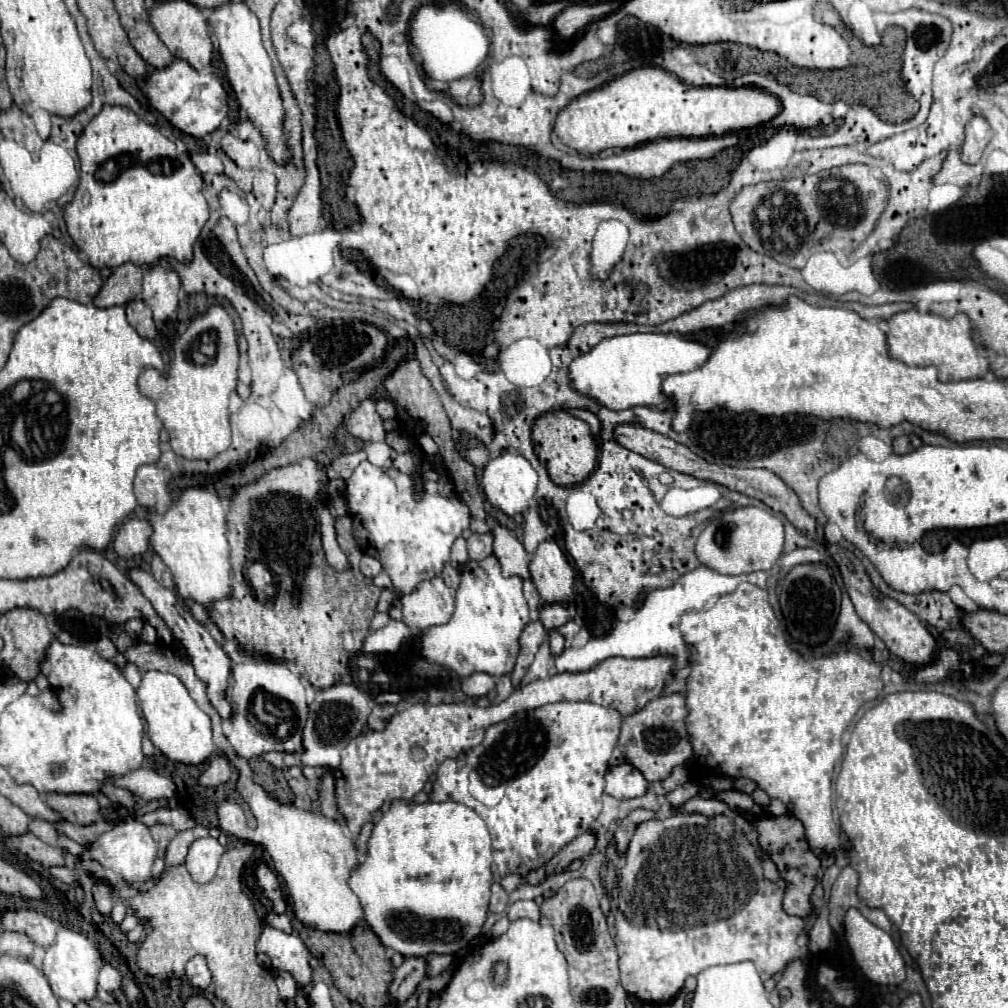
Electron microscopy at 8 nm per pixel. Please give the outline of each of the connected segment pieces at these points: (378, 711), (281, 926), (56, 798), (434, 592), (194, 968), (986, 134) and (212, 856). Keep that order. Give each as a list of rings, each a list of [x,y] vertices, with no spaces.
[[[375,705],[373,707],[373,711],[371,711],[371,715],[369,715],[369,721],[367,721],[367,725],[369,725],[369,729],[373,729],[373,731],[383,731],[385,729],[385,723],[393,717],[397,713],[397,709],[393,707],[393,705]]]
[[[269,913],[267,923],[273,925],[275,929],[283,931],[283,933],[291,933],[291,919],[289,919],[287,915],[275,915],[275,913]]]
[[[45,793],[45,803],[75,825],[91,825],[99,819],[99,803],[87,793]]]
[[[441,577],[423,581],[415,593],[401,597],[405,625],[417,631],[425,631],[429,627],[447,623],[455,607],[453,595],[455,591],[451,591]]]
[[[193,957],[187,963],[187,979],[193,987],[199,987],[199,989],[207,989],[211,985],[211,973],[203,957]]]
[[[973,117],[965,127],[965,143],[961,147],[961,159],[963,163],[975,165],[981,159],[981,153],[985,145],[991,139],[989,123],[983,117]]]
[[[213,837],[197,839],[191,843],[185,857],[185,867],[195,883],[209,883],[219,867],[219,859],[227,849]]]

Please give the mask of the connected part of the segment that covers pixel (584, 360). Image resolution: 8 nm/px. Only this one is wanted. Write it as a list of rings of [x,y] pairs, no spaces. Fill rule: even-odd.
[[[635,333],[603,339],[589,353],[573,359],[569,377],[579,393],[597,399],[601,405],[621,411],[637,405],[663,407],[669,397],[661,391],[661,383],[667,375],[681,371],[693,371],[701,367],[711,355],[711,349],[699,341],[685,339],[677,333]]]

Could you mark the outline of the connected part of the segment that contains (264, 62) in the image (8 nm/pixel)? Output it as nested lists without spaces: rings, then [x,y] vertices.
[[[229,1],[223,7],[217,7],[209,15],[209,25],[213,27],[213,33],[219,41],[219,51],[223,57],[223,63],[227,65],[227,79],[237,93],[241,111],[247,115],[247,119],[253,121],[253,125],[259,129],[265,141],[265,151],[277,165],[289,165],[293,161],[293,151],[287,147],[287,131],[283,127],[283,101],[277,87],[277,79],[271,69],[271,59],[261,43],[261,31],[257,17],[249,11],[245,3]]]

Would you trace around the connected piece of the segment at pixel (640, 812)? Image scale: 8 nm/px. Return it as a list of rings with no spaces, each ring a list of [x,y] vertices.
[[[635,809],[633,813],[629,813],[623,821],[619,821],[617,825],[617,831],[615,831],[615,845],[617,845],[617,851],[619,853],[625,853],[627,851],[627,845],[637,829],[639,823],[647,821],[647,819],[653,819],[655,813],[653,811],[647,811],[647,809]]]

